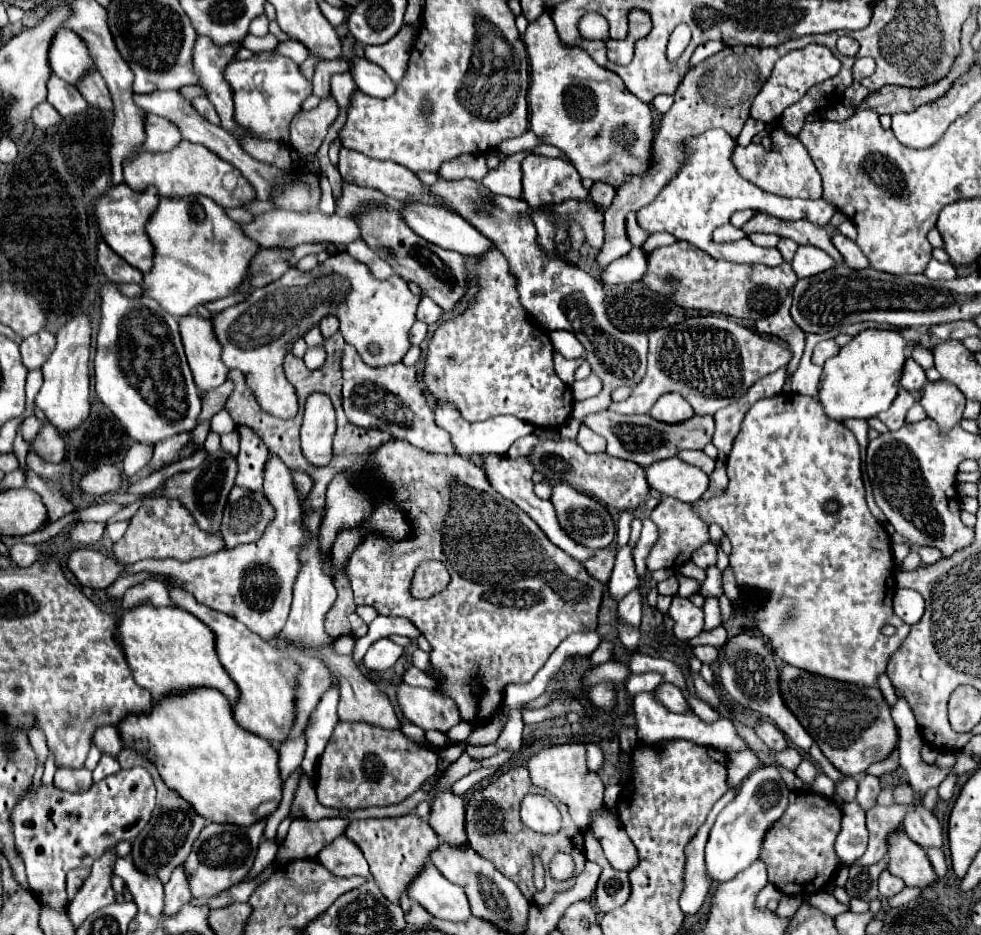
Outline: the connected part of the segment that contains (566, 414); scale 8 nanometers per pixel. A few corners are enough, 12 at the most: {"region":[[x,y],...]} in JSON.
{"region":[[495,243],[423,359],[469,423],[561,427],[573,393]]}

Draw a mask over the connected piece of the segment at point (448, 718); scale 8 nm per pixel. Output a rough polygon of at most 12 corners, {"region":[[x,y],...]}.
{"region":[[397,685],[405,719],[449,731],[459,707],[439,691]]}

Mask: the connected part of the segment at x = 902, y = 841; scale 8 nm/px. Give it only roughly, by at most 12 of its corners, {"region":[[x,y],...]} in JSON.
{"region":[[905,831],[887,837],[887,869],[905,885],[937,879],[927,853]]}

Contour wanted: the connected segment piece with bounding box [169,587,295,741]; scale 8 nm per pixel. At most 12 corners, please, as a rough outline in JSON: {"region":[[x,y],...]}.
{"region":[[169,587],[175,605],[215,633],[239,689],[235,723],[285,739],[293,667],[243,623]]}

